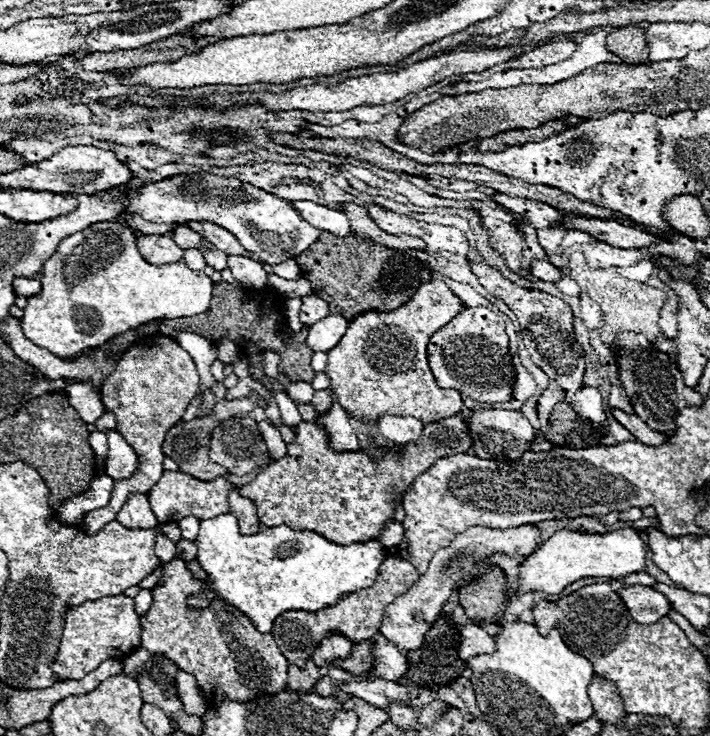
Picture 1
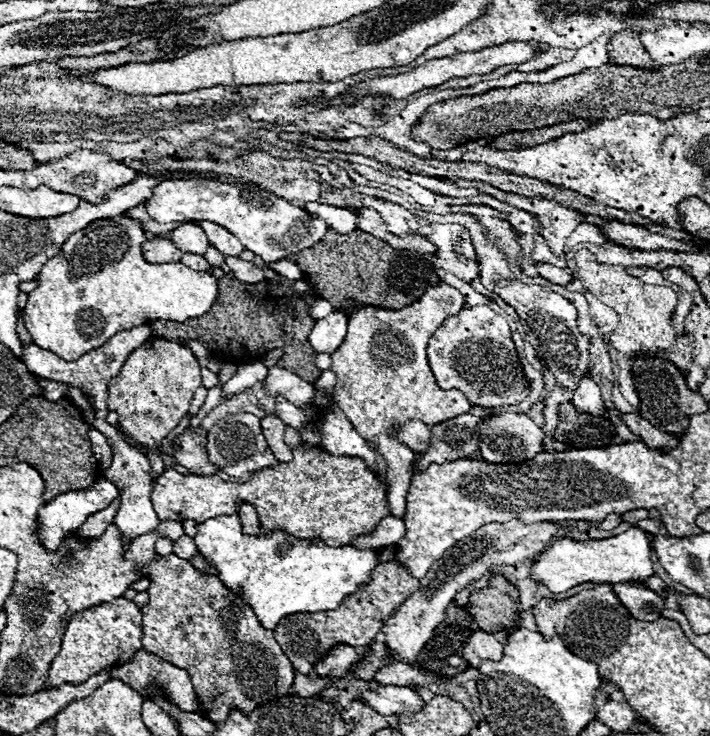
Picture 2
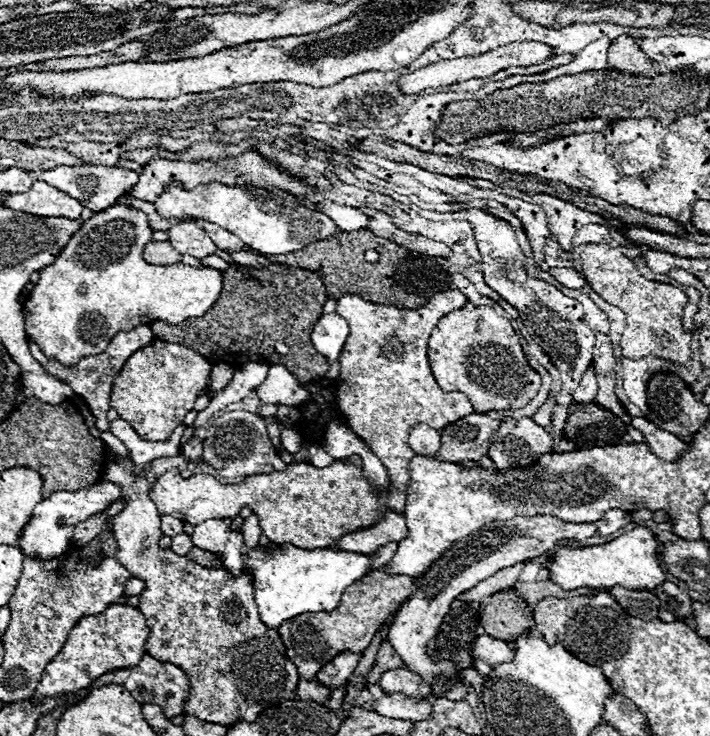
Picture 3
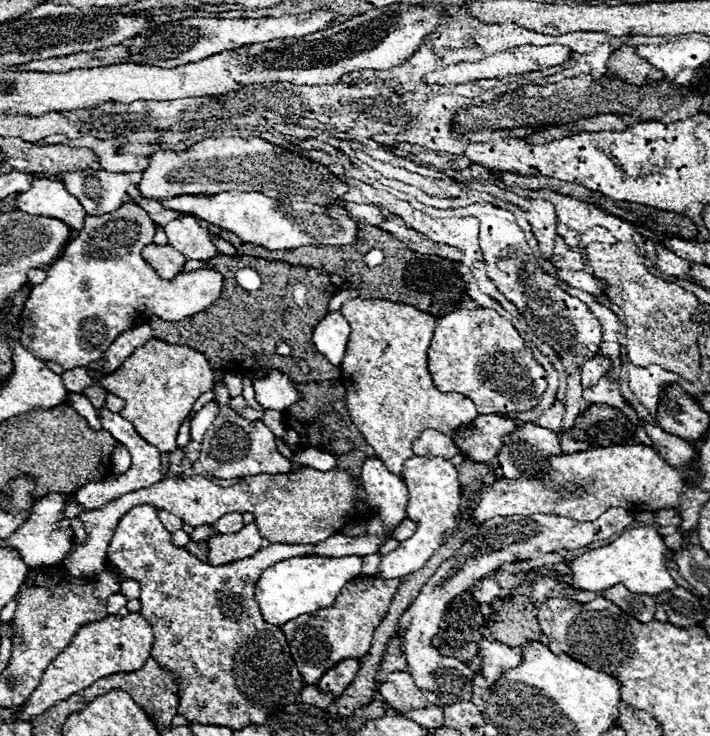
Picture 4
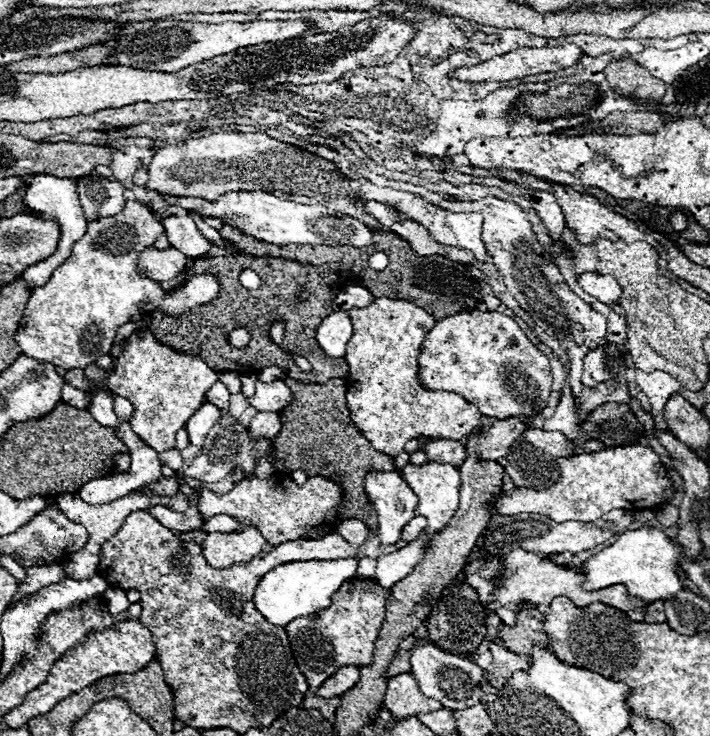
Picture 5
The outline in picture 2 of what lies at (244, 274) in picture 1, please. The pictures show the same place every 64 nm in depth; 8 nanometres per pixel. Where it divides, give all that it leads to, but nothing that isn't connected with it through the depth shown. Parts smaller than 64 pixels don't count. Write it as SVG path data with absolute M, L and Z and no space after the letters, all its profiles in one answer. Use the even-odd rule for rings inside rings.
M226 258L230 270L232 270L232 276L236 280L242 280L242 282L250 282L250 284L256 284L260 280L264 280L264 270L258 268L254 262L246 262L246 260L240 260L240 258Z

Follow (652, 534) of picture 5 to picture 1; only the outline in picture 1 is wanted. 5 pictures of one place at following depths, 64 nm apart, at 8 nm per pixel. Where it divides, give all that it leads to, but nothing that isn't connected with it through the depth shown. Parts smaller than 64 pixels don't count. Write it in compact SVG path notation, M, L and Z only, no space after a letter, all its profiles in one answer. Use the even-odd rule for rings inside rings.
M560 528L548 540L540 544L526 560L520 564L518 572L518 586L514 588L516 594L524 592L546 592L546 594L560 594L570 582L586 576L610 576L620 578L632 572L644 570L646 558L646 542L634 528L622 528L604 534L592 532L578 532L570 528Z

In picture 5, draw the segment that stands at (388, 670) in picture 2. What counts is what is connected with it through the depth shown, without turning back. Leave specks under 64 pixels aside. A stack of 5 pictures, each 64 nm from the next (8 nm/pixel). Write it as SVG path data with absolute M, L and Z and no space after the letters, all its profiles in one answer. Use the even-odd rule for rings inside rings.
M398 674L388 680L386 694L384 694L384 706L396 718L414 716L416 712L434 712L442 708L438 700L428 698L418 690L418 684L412 674Z

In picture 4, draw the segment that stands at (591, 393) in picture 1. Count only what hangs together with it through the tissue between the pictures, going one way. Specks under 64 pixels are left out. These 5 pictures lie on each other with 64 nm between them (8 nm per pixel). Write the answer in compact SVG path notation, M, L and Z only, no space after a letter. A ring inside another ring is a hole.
M594 356L592 360L588 360L586 364L584 364L584 368L582 368L582 388L586 390L586 388L592 388L592 386L596 386L596 382L610 370L612 366L610 366L610 360L604 360L604 358L600 358L600 356Z

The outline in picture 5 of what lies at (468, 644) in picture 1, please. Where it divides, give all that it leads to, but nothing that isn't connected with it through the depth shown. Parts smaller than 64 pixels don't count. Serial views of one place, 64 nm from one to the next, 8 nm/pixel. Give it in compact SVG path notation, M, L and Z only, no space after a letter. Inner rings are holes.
M488 644L490 652L492 652L492 664L486 668L486 680L490 682L490 686L494 688L502 688L504 682L508 678L512 678L512 674L516 670L526 670L528 668L528 658L520 656L516 652L510 652L508 648L500 646L500 644Z

